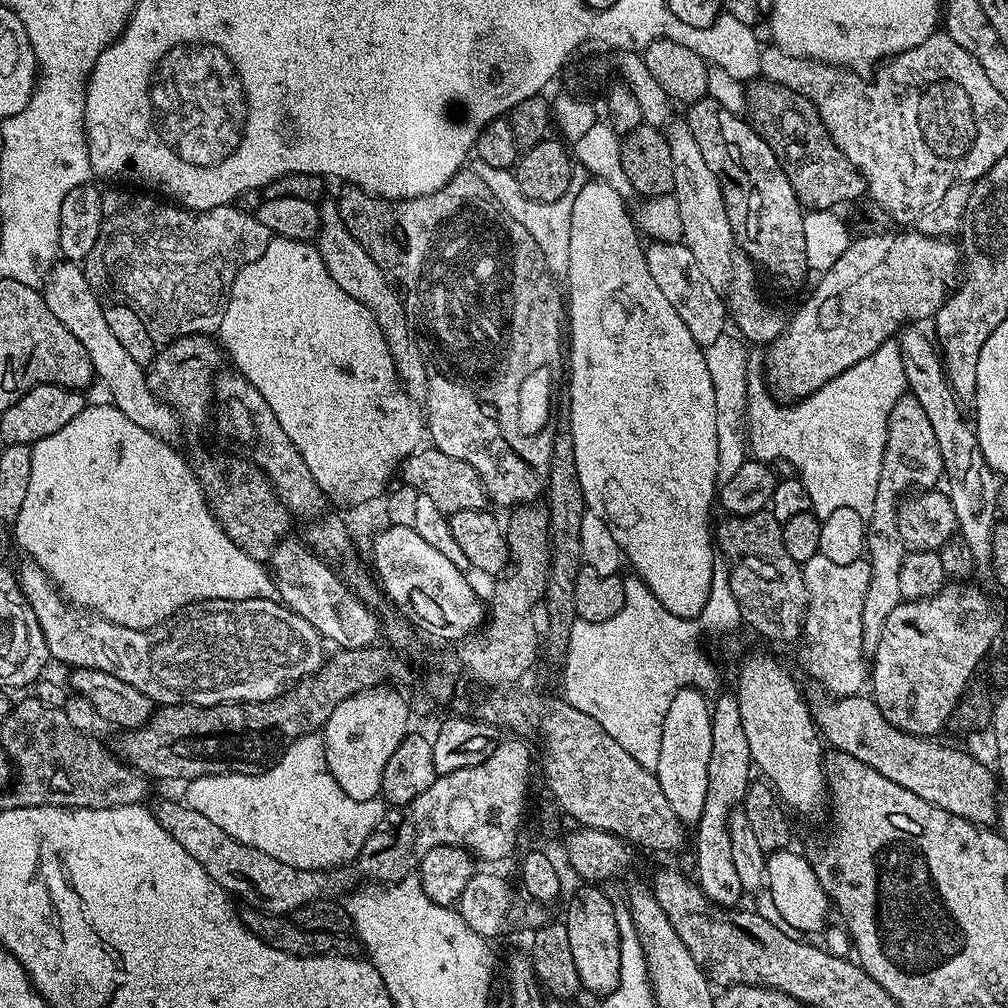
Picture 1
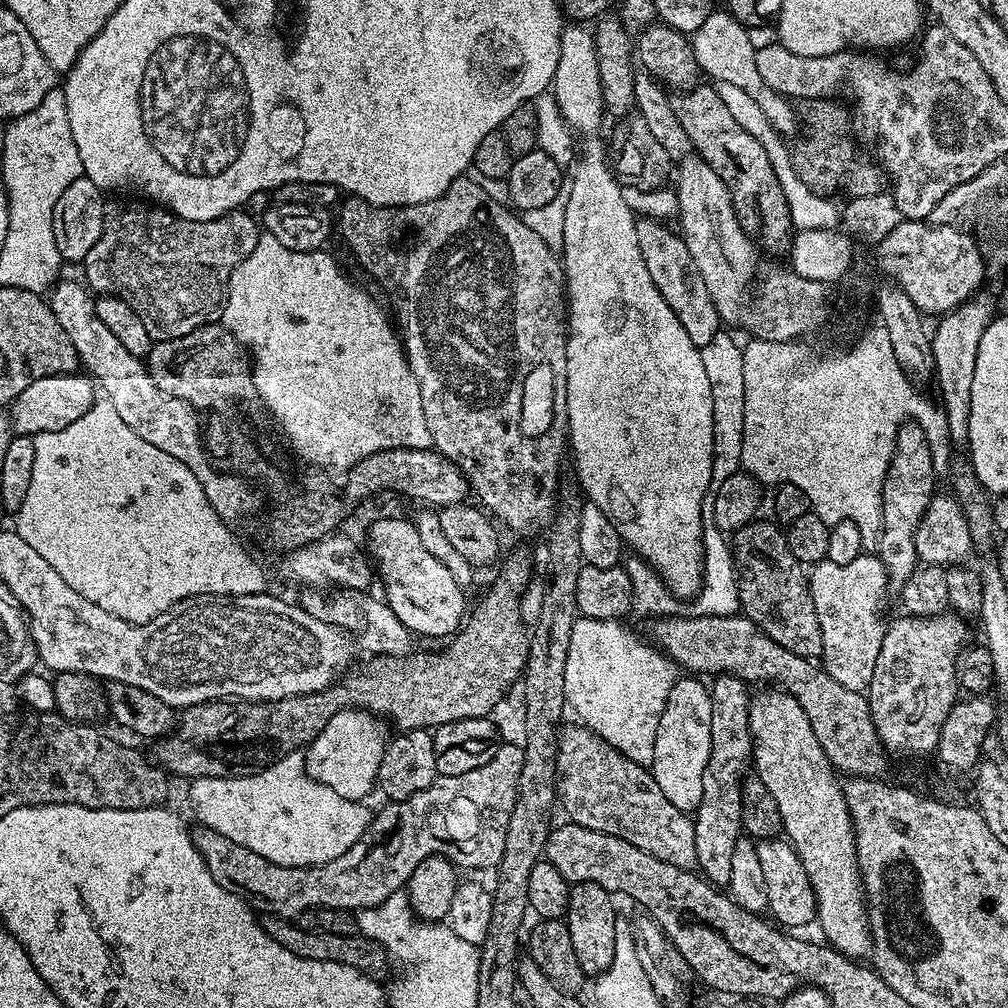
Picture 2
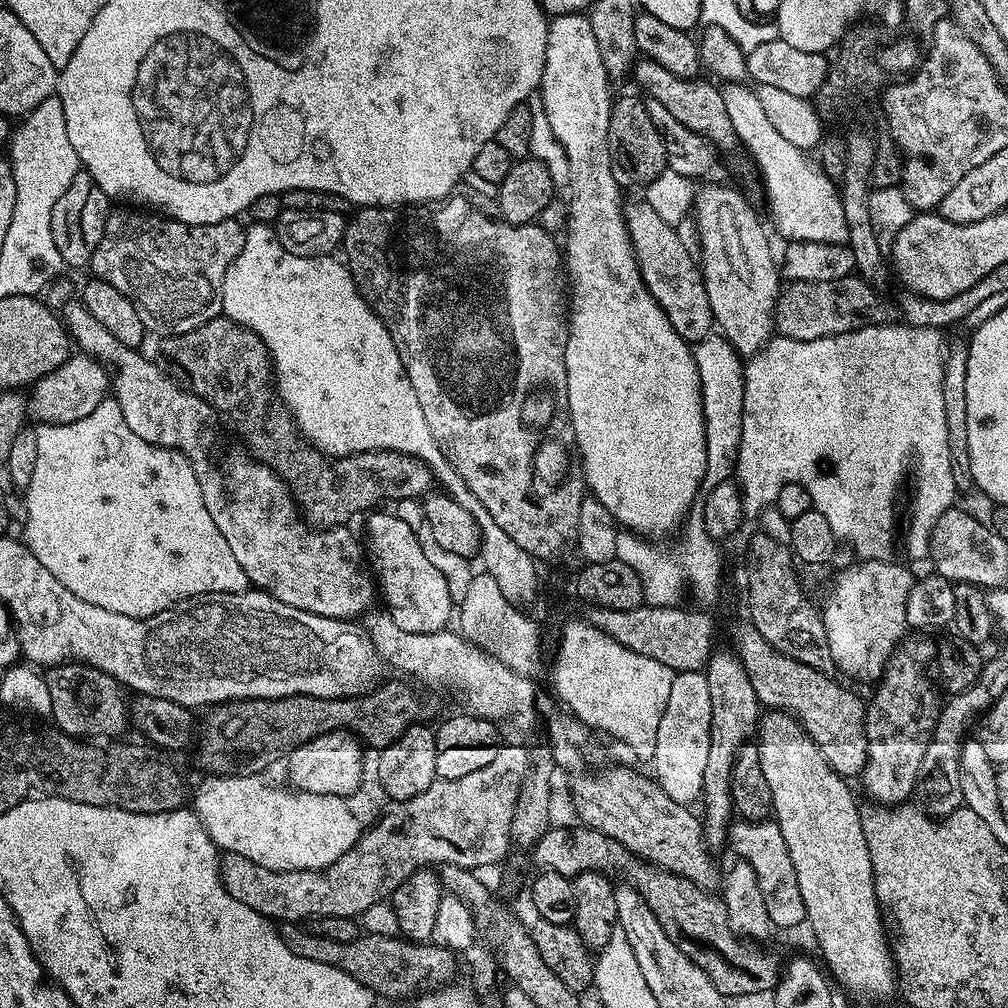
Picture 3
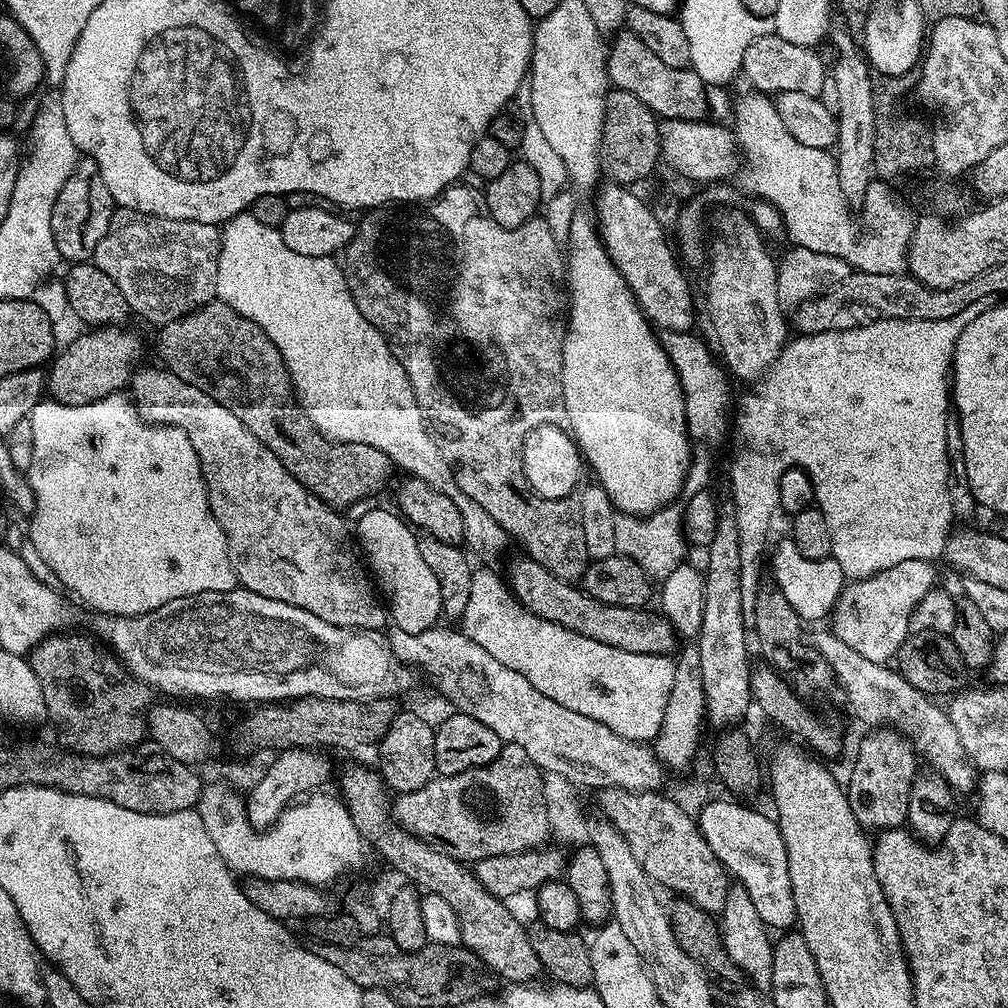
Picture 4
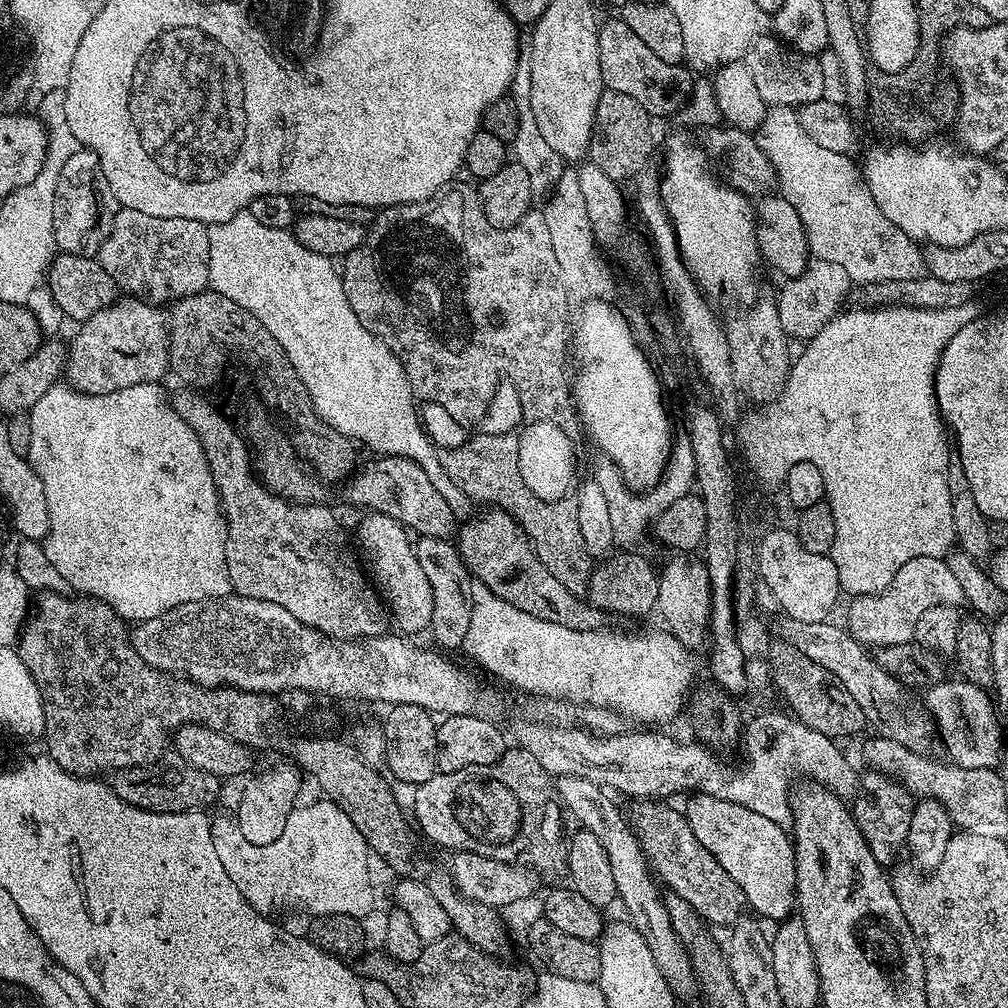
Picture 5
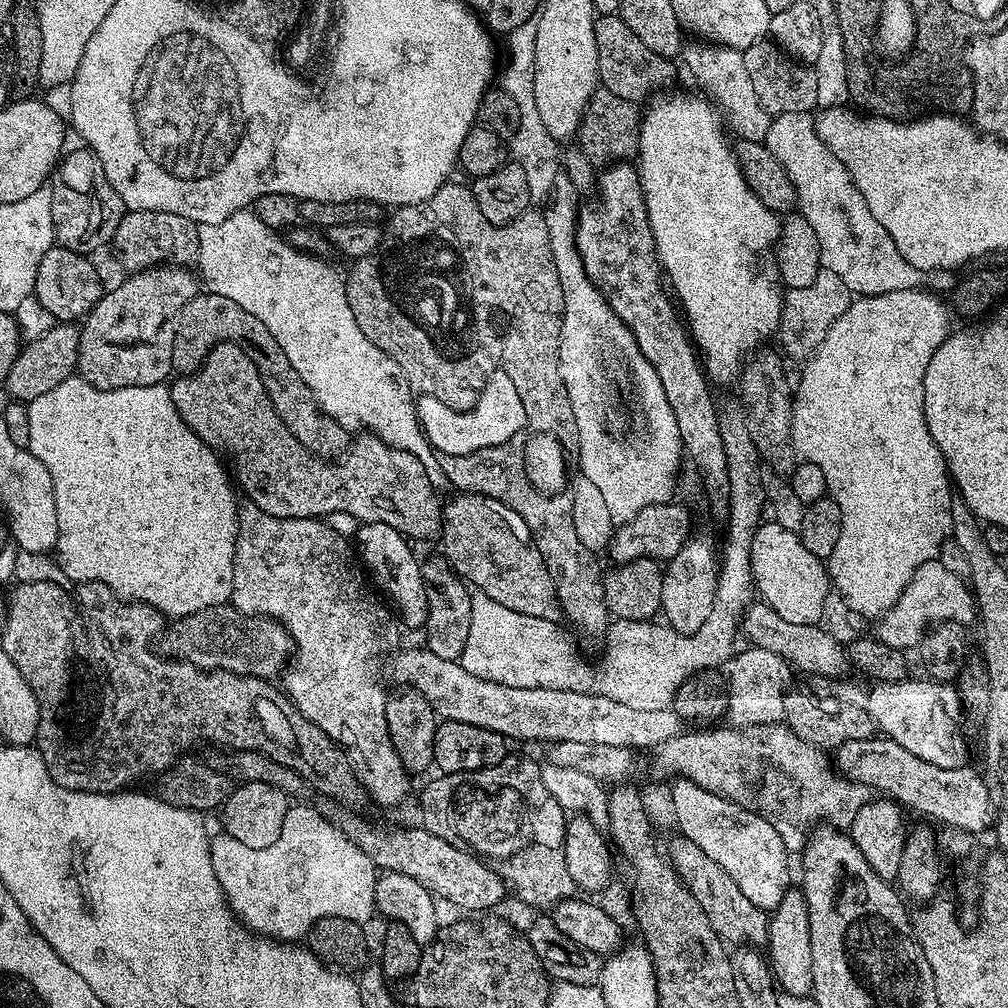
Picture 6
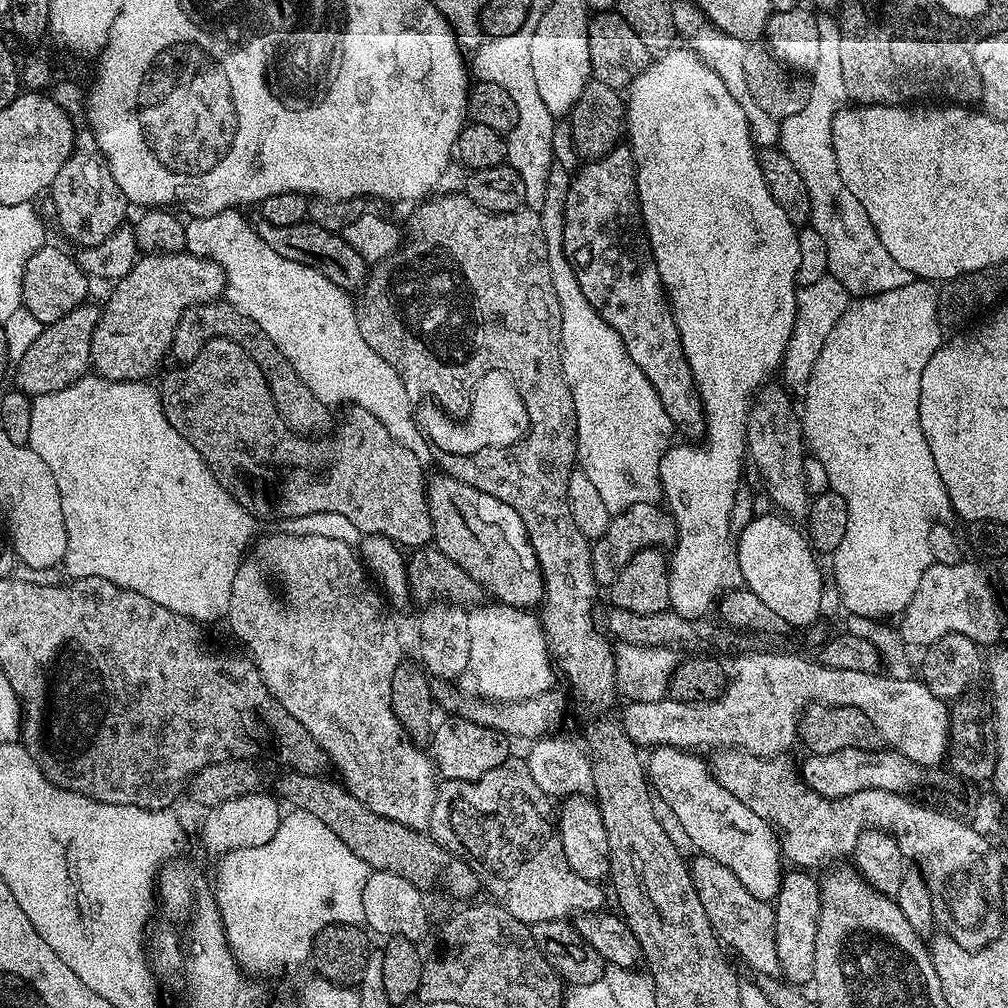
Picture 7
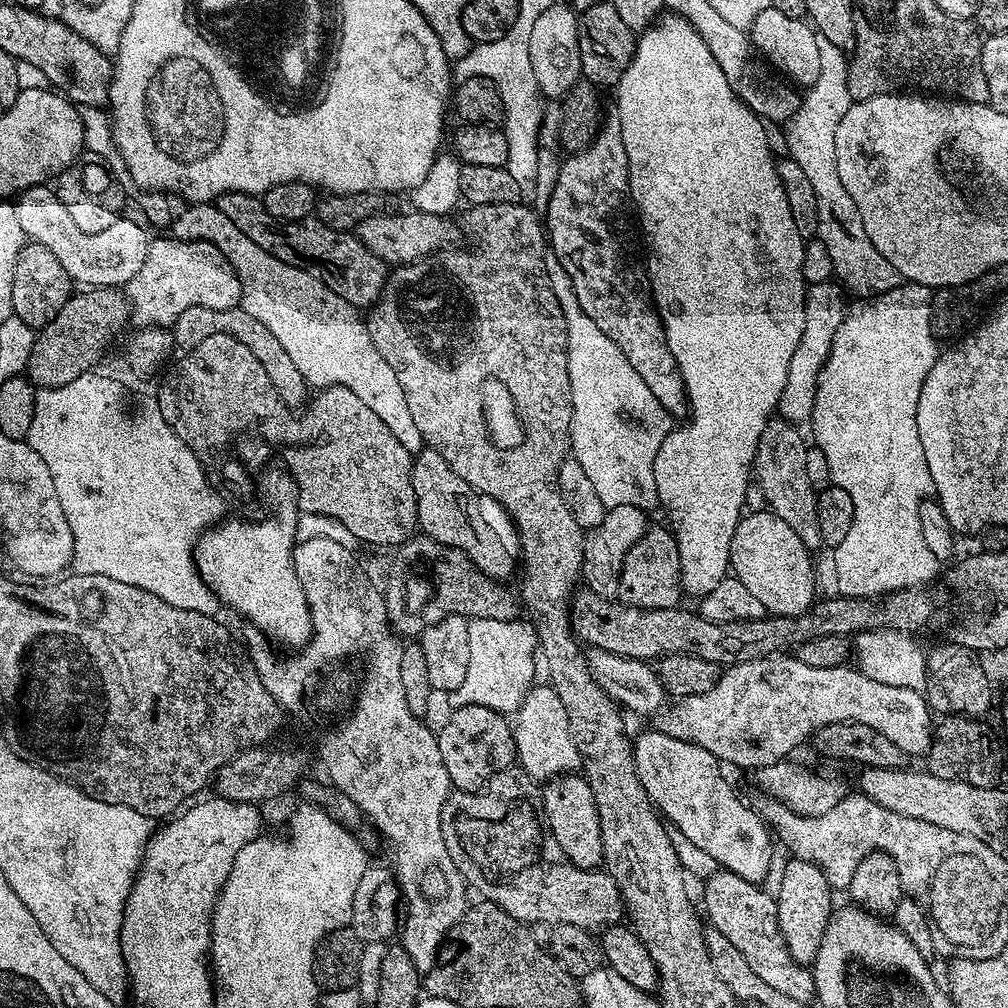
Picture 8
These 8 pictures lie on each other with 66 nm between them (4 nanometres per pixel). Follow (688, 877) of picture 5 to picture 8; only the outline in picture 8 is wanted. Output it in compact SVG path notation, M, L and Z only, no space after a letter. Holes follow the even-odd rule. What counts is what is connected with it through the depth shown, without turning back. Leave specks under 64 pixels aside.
M717 870L712 873L711 876L707 877L703 881L704 884L704 908L702 904L702 912L706 917L708 915L707 923L713 928L717 928L719 932L726 938L730 938L731 944L736 947L739 952L742 953L742 958L746 958L746 966L750 966L750 970L754 970L754 974L758 974L758 978L762 978L762 982L766 982L766 986L774 986L774 990L778 990L781 994L787 994L789 998L794 998L797 1002L802 1002L807 1005L809 1001L813 999L816 995L816 987L814 986L814 978L812 977L812 968L799 964L793 956L790 954L790 950L786 946L786 942L782 938L782 930L778 926L778 906L776 905L775 895L771 891L763 892L765 889L759 884L747 884L742 878L738 878L738 874L733 872L726 872L723 870Z

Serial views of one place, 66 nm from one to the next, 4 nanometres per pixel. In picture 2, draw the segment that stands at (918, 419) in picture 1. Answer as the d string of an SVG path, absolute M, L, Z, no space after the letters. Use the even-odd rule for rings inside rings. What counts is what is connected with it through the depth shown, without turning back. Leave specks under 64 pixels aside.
M909 422L898 430L896 452L886 470L882 486L882 526L878 541L878 555L882 566L888 571L888 582L893 589L900 589L918 567L918 557L914 546L916 527L930 503L933 495L932 483L938 479L938 473L932 465L930 446L924 432Z

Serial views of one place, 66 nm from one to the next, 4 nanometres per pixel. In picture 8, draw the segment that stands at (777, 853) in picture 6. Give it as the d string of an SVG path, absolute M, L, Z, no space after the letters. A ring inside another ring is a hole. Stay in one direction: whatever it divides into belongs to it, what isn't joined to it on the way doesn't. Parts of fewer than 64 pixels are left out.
M649 730L637 740L635 737L632 761L646 794L675 831L694 842L698 850L706 850L723 871L738 874L747 884L765 883L772 868L773 833L755 807L747 808L740 801L739 794L724 777L721 761L710 750Z

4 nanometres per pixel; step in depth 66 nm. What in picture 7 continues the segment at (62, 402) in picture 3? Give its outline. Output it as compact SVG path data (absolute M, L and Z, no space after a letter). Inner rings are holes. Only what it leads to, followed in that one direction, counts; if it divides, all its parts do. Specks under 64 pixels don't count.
M187 250L179 252L154 252L144 254L137 259L132 272L111 285L112 293L108 301L102 304L98 324L94 326L90 354L91 367L95 375L105 380L147 381L156 372L156 367L169 355L172 339L176 333L178 322L184 311L192 304L211 304L224 294L224 272L213 260L205 260L202 256L194 256Z

